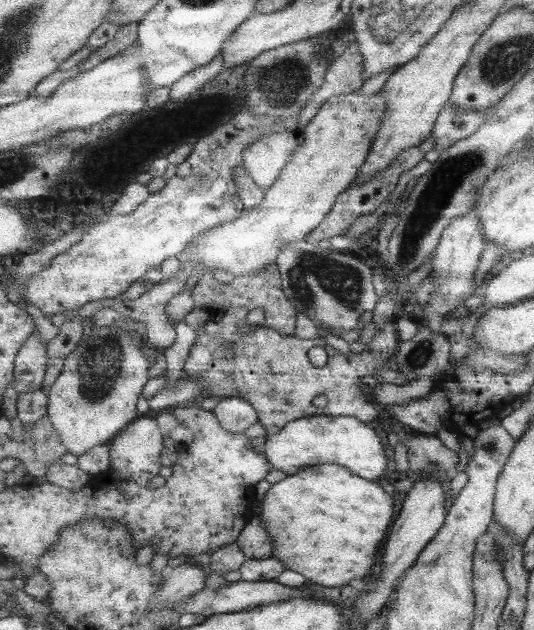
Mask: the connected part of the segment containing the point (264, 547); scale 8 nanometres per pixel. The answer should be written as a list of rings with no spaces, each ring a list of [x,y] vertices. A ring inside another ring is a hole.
[[[254,516],[242,530],[237,543],[242,547],[248,559],[266,559],[272,556],[272,536],[264,530],[258,516]]]

